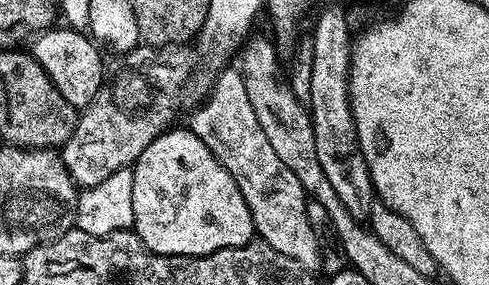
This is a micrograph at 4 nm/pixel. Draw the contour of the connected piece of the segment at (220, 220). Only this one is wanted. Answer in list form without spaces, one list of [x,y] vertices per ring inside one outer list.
[[[176,127],[155,137],[155,141],[139,153],[132,166],[135,176],[135,185],[131,189],[132,230],[156,255],[210,255],[219,249],[242,247],[254,242],[251,209],[247,209],[247,201],[243,201],[243,193],[239,193],[239,185],[235,185],[235,177],[227,173],[225,166],[213,156],[207,145],[203,145],[203,141],[199,141],[195,132]]]

